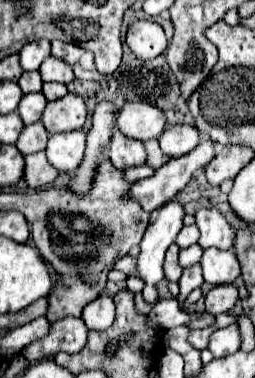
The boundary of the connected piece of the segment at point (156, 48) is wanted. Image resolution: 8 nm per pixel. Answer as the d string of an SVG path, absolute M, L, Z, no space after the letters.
M136 20L134 24L130 24L126 32L126 42L130 50L142 60L152 60L160 56L168 46L168 38L162 26L150 20Z

